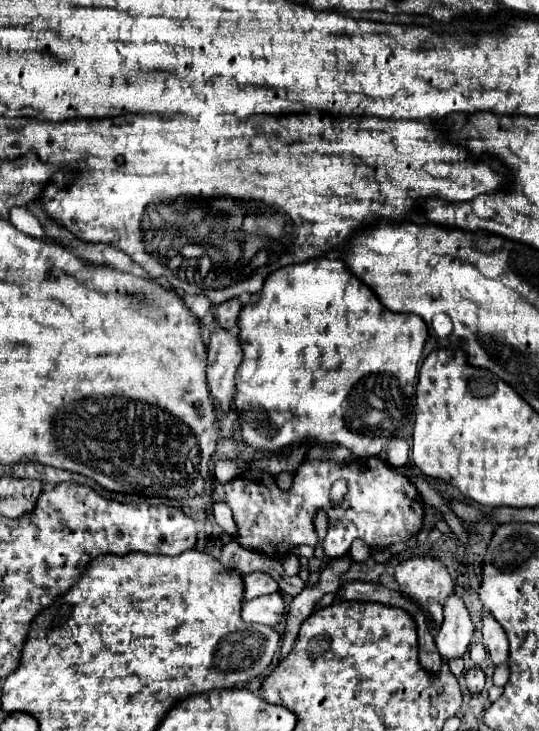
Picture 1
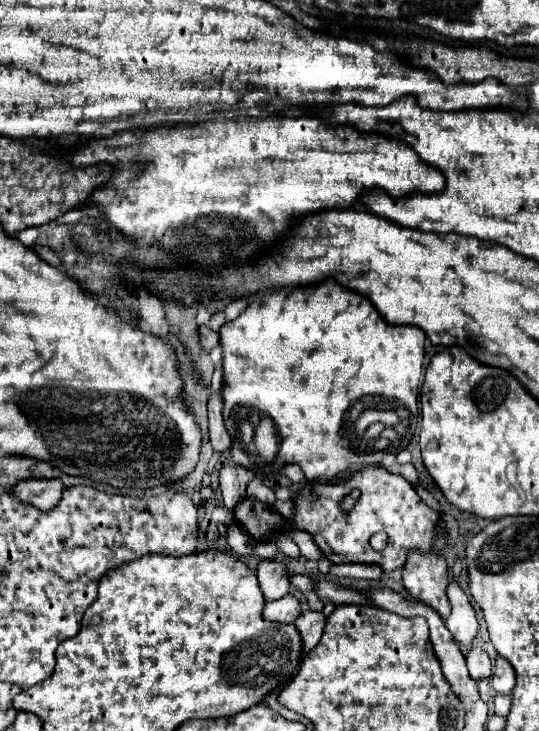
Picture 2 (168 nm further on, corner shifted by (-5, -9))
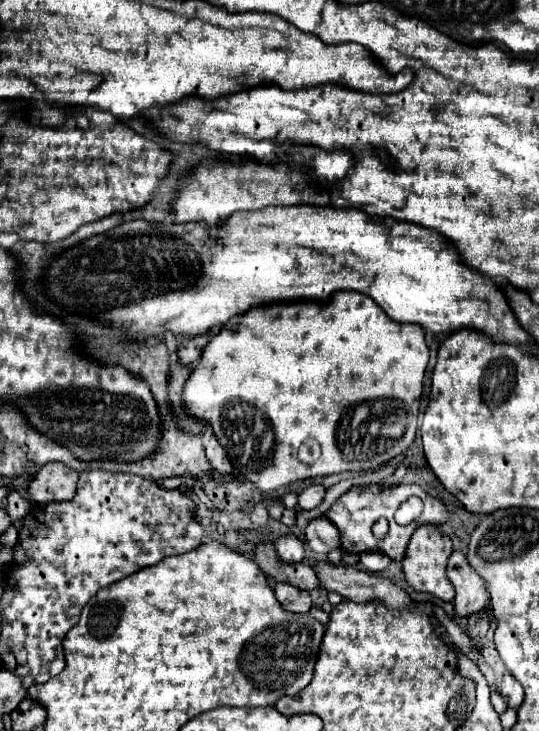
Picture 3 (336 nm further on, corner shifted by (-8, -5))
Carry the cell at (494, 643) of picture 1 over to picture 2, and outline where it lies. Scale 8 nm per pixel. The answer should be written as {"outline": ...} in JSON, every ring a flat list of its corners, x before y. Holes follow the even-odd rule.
{"outline":[[497,656,495,670,493,670,493,688,495,688,495,692,497,694,511,694,513,686,515,686,513,666,503,656]]}

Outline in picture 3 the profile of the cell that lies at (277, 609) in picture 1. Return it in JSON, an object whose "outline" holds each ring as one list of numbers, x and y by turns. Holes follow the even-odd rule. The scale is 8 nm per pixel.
{"outline":[[276,584,274,592,276,592,276,598,282,604,282,608,288,610,288,612,300,614,300,612,308,612,310,606,312,606,310,592,300,590,300,588,292,586,292,584]]}

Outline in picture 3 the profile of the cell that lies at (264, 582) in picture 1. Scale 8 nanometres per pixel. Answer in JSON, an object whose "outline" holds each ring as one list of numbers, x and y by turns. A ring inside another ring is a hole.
{"outline":[[294,534,280,536,274,542,274,546,276,546,278,554,280,554,280,560,286,562,286,564,296,564,296,562,304,560,304,544]]}

